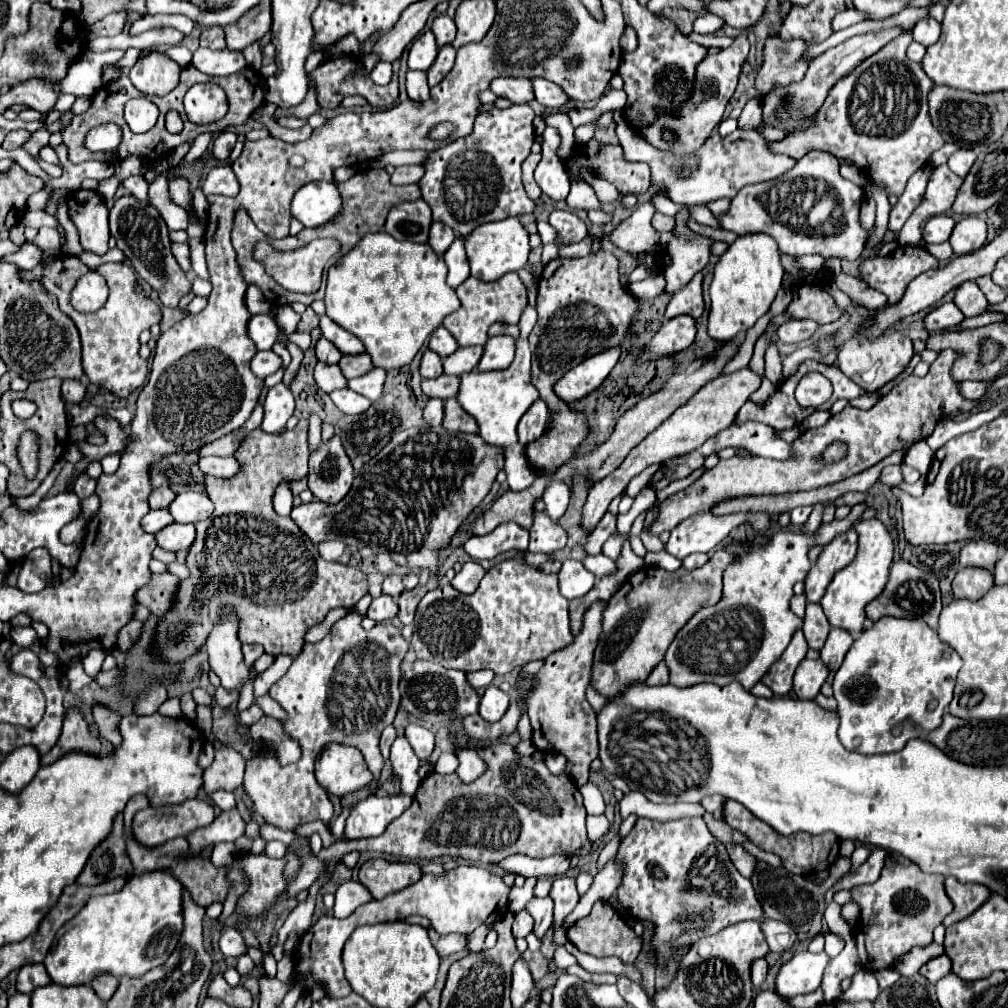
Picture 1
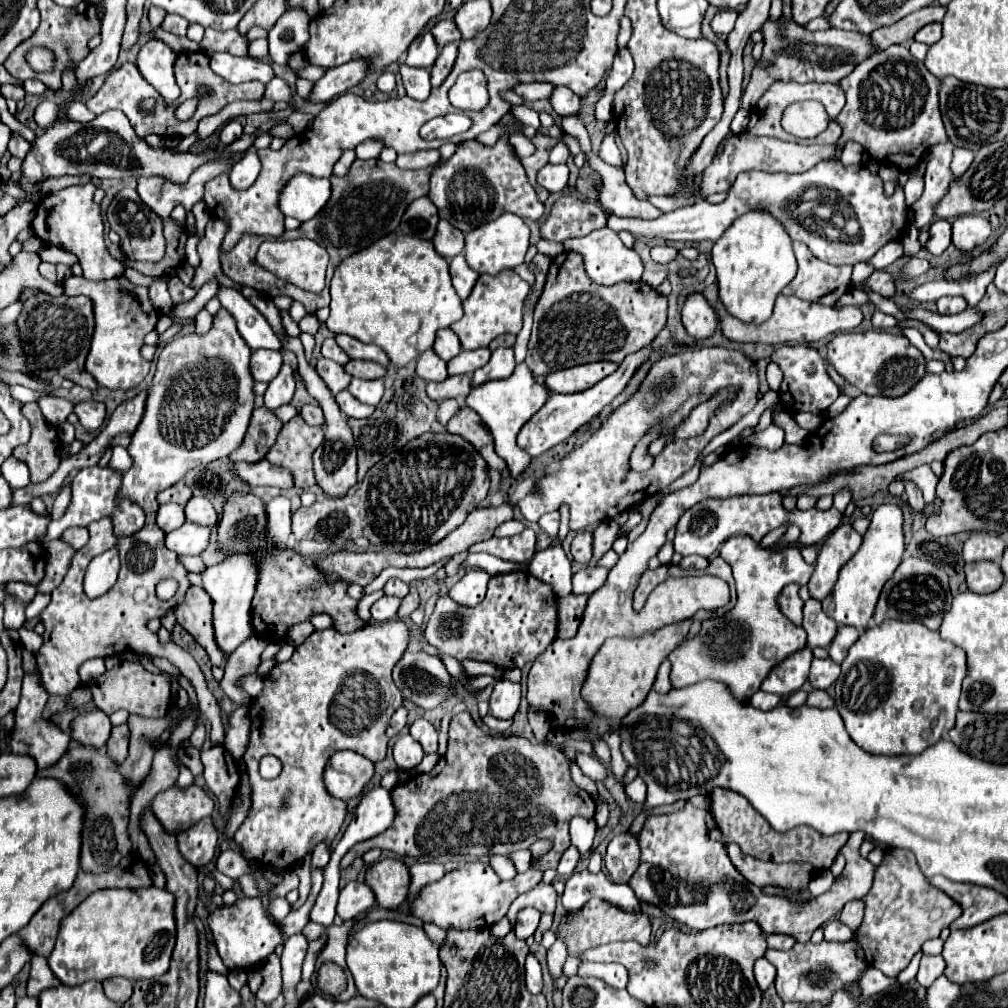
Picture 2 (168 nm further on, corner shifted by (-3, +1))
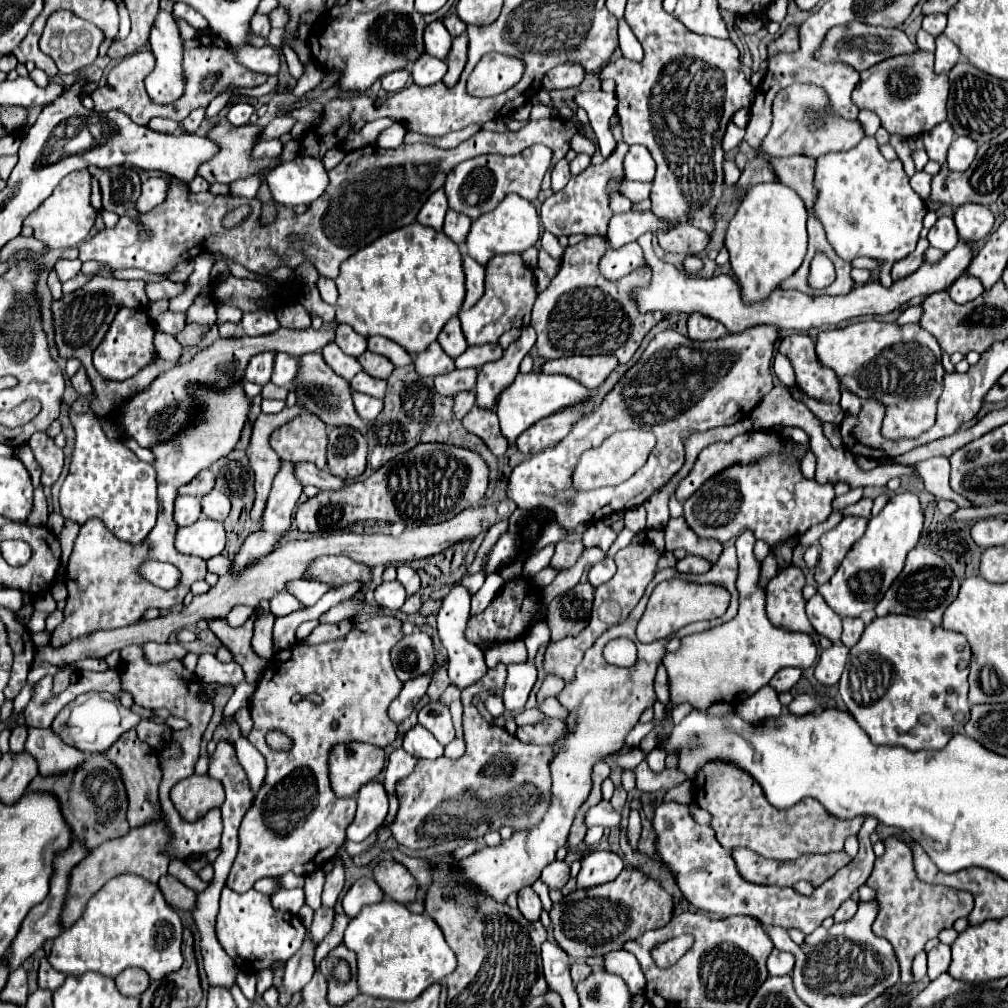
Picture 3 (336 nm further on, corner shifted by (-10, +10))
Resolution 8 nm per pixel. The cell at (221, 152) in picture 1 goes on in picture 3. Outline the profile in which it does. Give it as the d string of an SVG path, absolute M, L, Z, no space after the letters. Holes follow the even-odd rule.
M237 102L237 104L233 104L233 106L229 108L227 118L229 118L229 122L231 122L233 126L243 126L243 124L249 122L249 118L251 118L253 112L255 112L255 108L253 108L251 104Z

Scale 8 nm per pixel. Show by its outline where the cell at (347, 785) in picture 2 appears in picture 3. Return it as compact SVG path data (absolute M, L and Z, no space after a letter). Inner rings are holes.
M363 742L337 744L329 754L329 778L335 796L353 798L359 788L373 780L385 764L381 748Z

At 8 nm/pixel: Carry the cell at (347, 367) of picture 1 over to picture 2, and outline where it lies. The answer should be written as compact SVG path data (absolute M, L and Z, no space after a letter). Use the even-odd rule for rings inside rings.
M348 361L344 365L344 371L350 373L352 377L360 377L360 379L378 379L378 377L384 377L386 375L386 369L380 365L380 363L374 363L374 361Z

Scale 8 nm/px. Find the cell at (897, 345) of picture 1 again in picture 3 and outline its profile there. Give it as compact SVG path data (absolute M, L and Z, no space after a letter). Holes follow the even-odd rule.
M877 320L855 322L845 328L821 330L815 342L815 354L821 366L835 370L839 384L859 398L873 398L885 406L885 436L887 438L911 438L931 428L935 422L937 400L943 392L945 370L941 366L941 348L937 340L919 324L887 324Z

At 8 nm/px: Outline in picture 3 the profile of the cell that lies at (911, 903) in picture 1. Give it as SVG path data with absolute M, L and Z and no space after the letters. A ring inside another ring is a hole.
M897 838L885 840L885 854L875 860L875 868L865 882L873 890L877 890L879 902L879 916L875 920L875 934L887 938L895 946L895 954L901 966L901 982L909 984L913 980L911 964L913 958L925 948L927 940L935 938L941 930L951 928L953 922L961 916L969 916L973 898L971 894L947 886L933 886L925 884L917 878L913 868L913 854L909 846L905 846Z

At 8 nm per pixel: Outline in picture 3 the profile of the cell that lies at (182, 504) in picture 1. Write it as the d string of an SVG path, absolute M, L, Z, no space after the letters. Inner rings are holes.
M211 490L209 494L203 496L203 514L211 520L219 520L223 522L231 512L231 500L217 492L217 490Z

